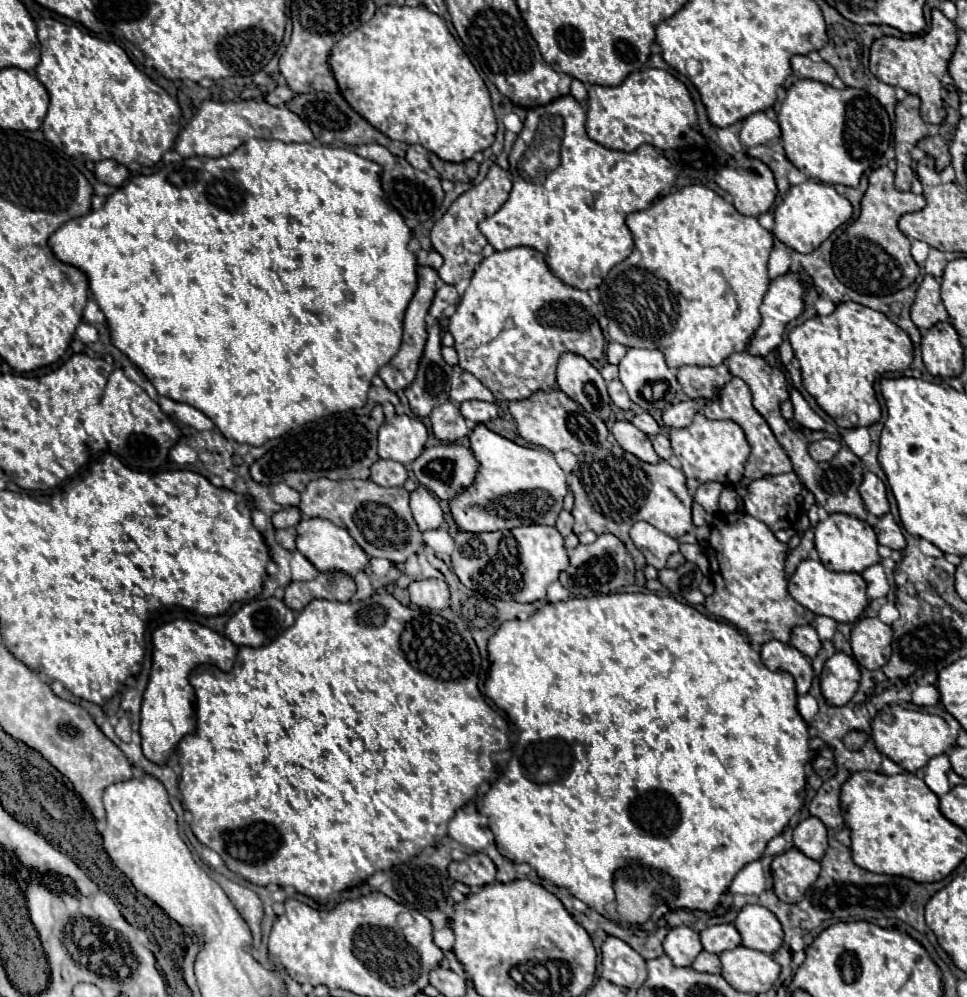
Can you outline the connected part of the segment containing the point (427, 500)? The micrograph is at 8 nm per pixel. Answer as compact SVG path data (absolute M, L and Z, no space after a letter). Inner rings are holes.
M418 486L410 494L410 510L412 510L412 518L416 520L422 532L436 530L444 522L438 500L424 486Z

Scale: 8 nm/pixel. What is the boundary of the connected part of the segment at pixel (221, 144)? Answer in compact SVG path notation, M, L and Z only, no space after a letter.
M204 100L188 126L178 134L174 150L182 158L192 156L226 156L234 152L246 138L264 138L264 140L280 140L280 142L312 142L312 130L290 112L286 106L270 106L264 100L242 100L242 102L212 102Z

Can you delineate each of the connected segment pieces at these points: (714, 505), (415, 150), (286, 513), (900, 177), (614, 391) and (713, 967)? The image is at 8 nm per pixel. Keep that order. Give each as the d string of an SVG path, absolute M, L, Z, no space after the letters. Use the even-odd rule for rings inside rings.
M704 482L700 484L700 488L696 490L696 502L710 514L714 514L718 510L718 498L722 492L722 484L720 482Z
M408 146L406 150L406 160L408 164L412 164L414 168L420 168L420 170L430 170L430 162L428 162L428 150L422 148L422 146Z
M290 506L290 508L282 508L272 516L272 526L274 528L290 528L296 526L300 522L300 510Z
M897 164L896 168L896 188L898 190L910 190L914 174L904 174L904 164Z
M612 380L612 382L608 382L608 394L610 394L612 402L614 402L618 408L622 408L622 410L630 410L632 402L630 402L630 398L628 398L624 386L620 384L620 380Z
M702 950L696 960L692 962L692 968L696 972L710 972L710 974L720 974L720 960L716 954Z

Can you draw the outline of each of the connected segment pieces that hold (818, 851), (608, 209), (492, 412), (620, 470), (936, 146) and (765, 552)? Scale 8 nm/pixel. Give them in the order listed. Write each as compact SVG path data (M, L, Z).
M810 816L806 820L802 820L796 828L794 828L794 846L804 852L808 858L820 860L828 848L828 838L826 838L826 826L822 824L820 818Z
M572 96L528 110L524 128L510 152L510 172L514 184L510 198L496 214L478 224L480 232L494 250L508 250L514 246L534 248L544 254L546 266L556 278L578 290L596 288L602 278L632 252L634 240L624 224L626 216L648 208L658 196L668 194L678 174L674 166L650 144L642 144L638 150L626 154L592 142L586 134L584 122L586 112Z
M468 400L464 404L460 404L460 414L466 418L466 420L472 420L472 422L490 422L494 418L500 418L500 408L496 404L490 404L490 402L480 402L480 400Z
M618 444L610 448L598 448L592 454L580 454L576 468L568 474L568 486L574 494L574 534L582 534L586 530L596 534L614 534L632 554L638 574L642 574L646 560L628 536L628 530L634 522L644 520L674 538L684 536L694 526L690 512L692 498L686 490L686 476L682 470L670 466L666 460L660 460L658 464L642 462L636 456L624 452L624 448Z
M928 136L924 140L920 140L916 144L918 148L922 148L928 156L932 156L936 160L936 170L944 170L948 164L950 164L950 152L948 152L948 146L946 142L940 138L940 136Z
M718 512L710 524L710 530L710 580L716 588L716 592L706 598L706 610L710 614L720 616L744 630L750 642L756 646L762 646L770 640L780 640L786 644L794 626L810 624L814 620L814 614L788 594L788 582L784 578L788 546L776 540L764 522L746 512Z

